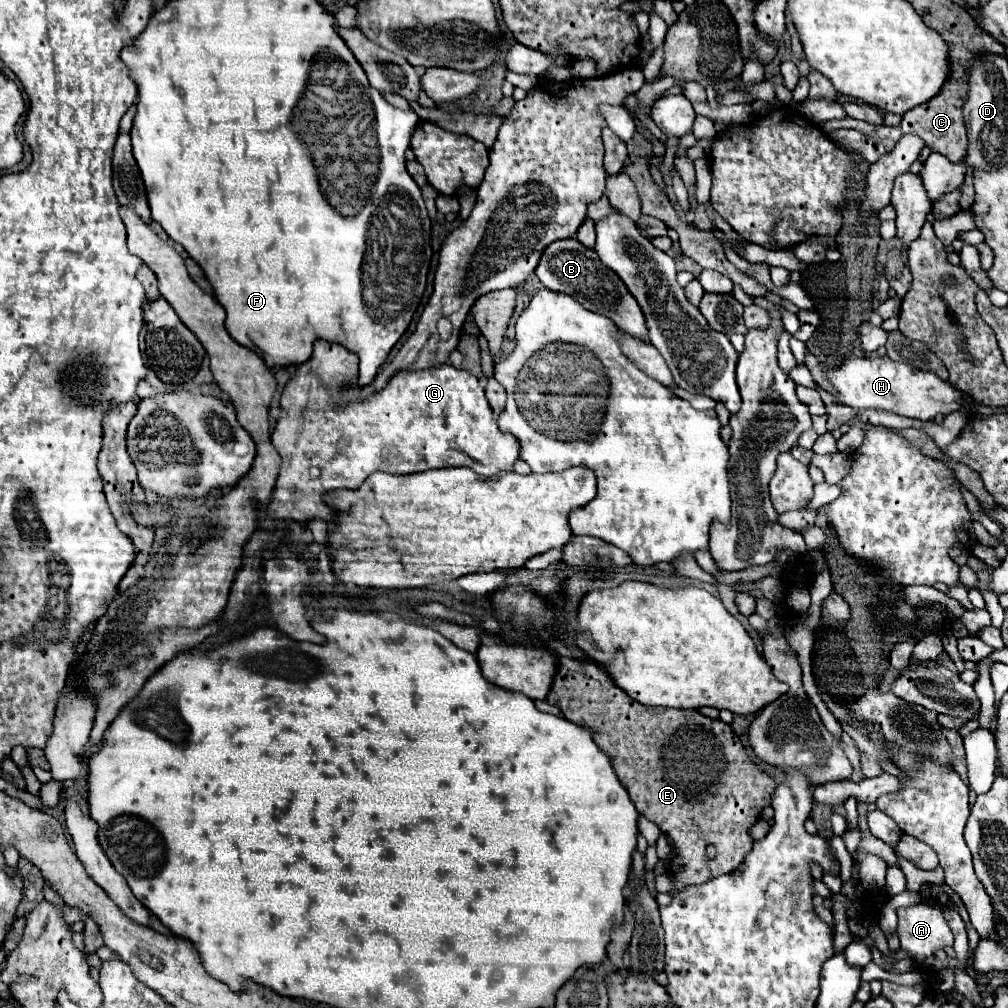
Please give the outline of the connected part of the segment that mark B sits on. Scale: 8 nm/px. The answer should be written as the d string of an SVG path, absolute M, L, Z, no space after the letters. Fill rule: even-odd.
M575 238L555 240L553 244L549 244L549 248L545 248L545 252L535 268L535 274L545 288L575 298L579 304L583 304L583 308L611 318L623 332L647 342L645 316L643 316L637 300L629 294L629 290L625 288L621 278L611 268L601 264L599 256L593 252L593 248L585 248Z

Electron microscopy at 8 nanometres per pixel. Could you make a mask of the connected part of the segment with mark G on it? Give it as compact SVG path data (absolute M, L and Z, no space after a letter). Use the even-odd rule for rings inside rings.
M317 340L311 360L301 364L297 376L287 382L281 394L281 418L271 434L273 446L281 456L281 468L273 498L269 506L263 506L267 514L297 522L309 518L331 520L335 512L321 500L321 494L337 488L359 488L363 480L377 470L387 474L415 474L433 468L467 466L479 476L495 476L501 470L513 470L513 464L519 460L519 440L499 430L485 390L473 374L449 364L421 372L399 372L389 380L385 390L361 402L353 402L351 390L347 390L347 384L355 382L355 378L357 356L349 354L349 350L339 344ZM343 400L349 400L349 404L341 406ZM313 466L321 470L319 478L309 476L309 468Z

